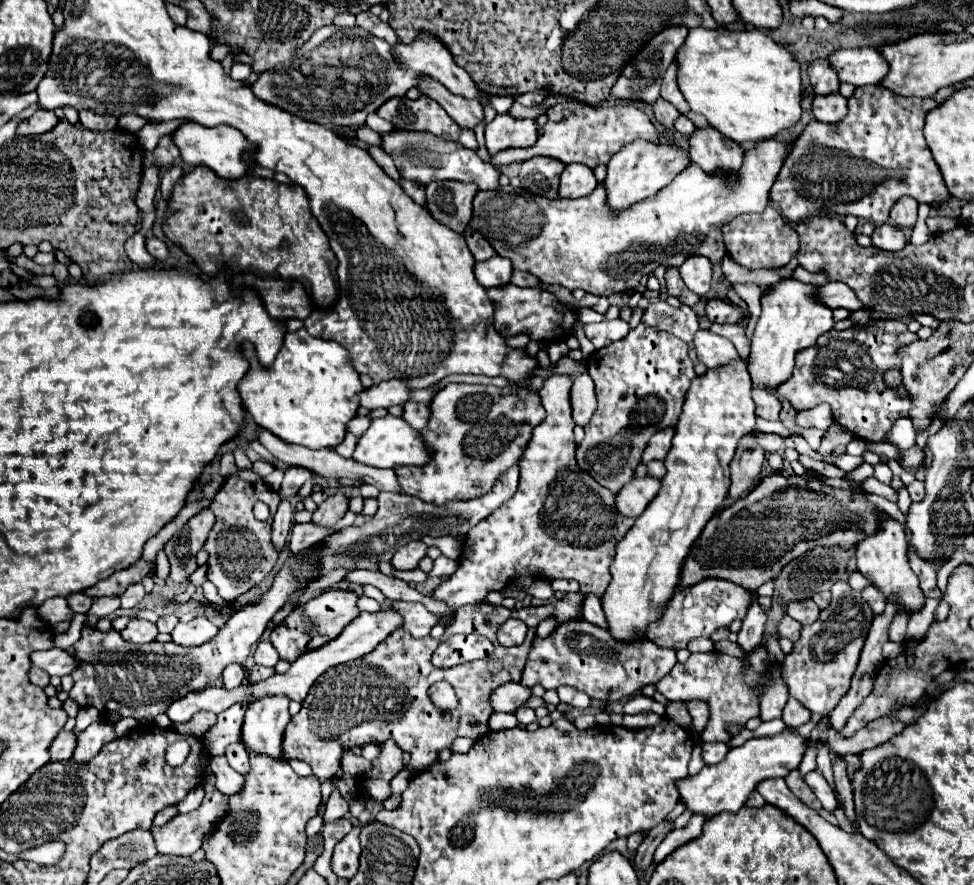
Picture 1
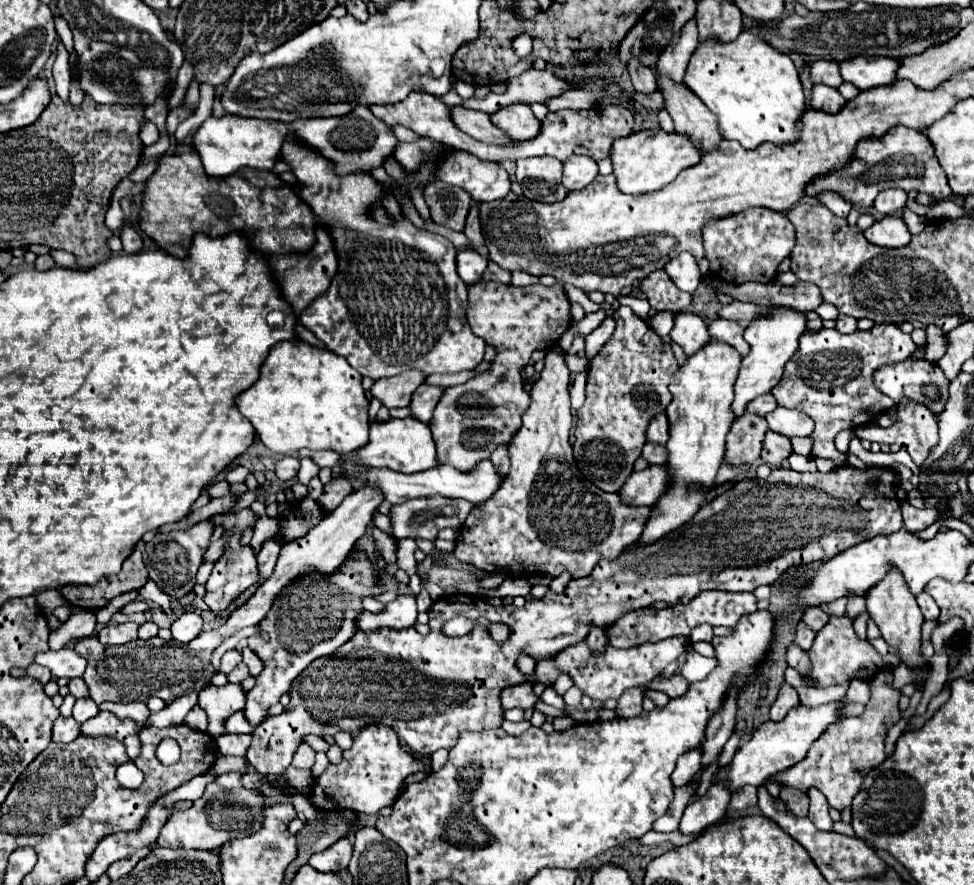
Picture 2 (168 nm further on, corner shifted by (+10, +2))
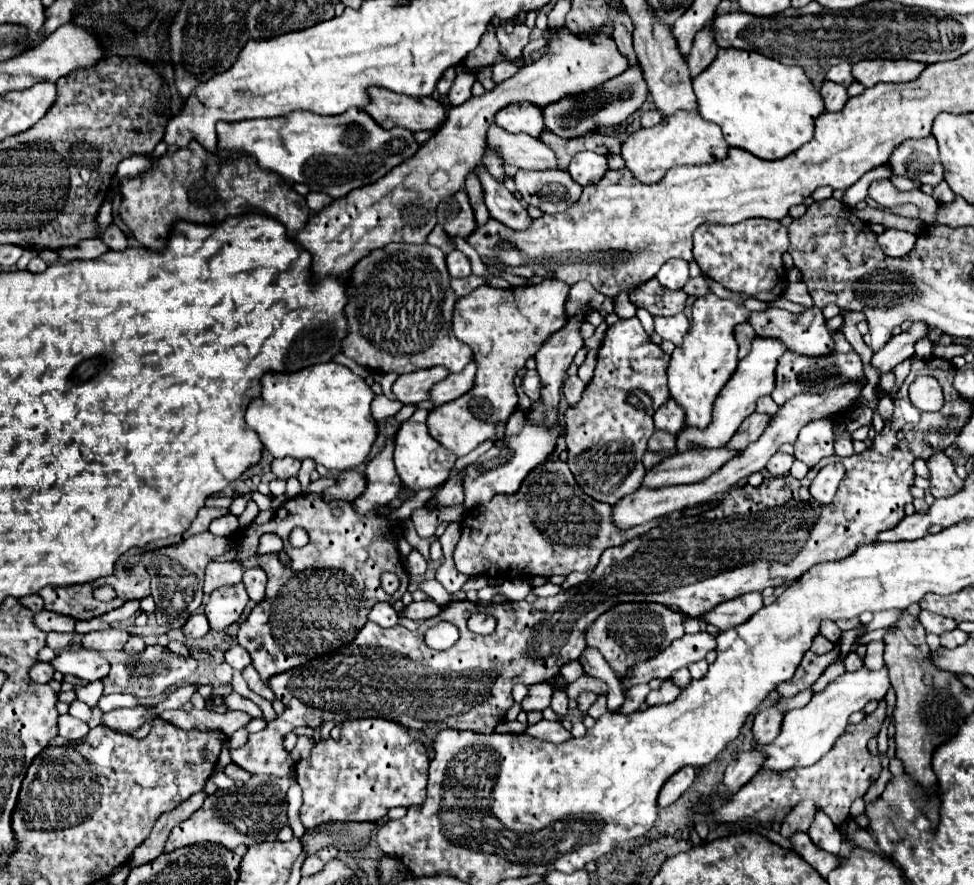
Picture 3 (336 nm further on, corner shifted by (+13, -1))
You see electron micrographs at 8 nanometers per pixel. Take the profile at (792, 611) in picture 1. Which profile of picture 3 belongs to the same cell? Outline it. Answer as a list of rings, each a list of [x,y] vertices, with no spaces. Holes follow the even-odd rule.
[[[823,621],[823,623],[821,623],[821,635],[835,643],[835,641],[839,639],[839,635],[841,635],[841,629],[839,629],[833,621]]]

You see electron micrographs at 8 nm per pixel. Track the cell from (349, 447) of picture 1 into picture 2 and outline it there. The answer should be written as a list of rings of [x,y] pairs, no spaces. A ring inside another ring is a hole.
[[[302,450],[302,452],[300,452],[300,458],[310,458],[310,460],[312,460],[314,464],[318,464],[320,468],[324,468],[324,466],[332,468],[332,466],[340,460],[340,456],[334,454],[334,452],[330,452],[330,450],[324,450],[324,452],[310,452],[310,450]]]

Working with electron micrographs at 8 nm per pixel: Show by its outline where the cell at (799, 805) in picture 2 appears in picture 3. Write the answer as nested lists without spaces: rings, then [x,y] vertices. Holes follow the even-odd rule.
[[[801,801],[797,803],[791,813],[785,817],[783,827],[781,827],[781,835],[783,837],[791,837],[795,831],[807,831],[811,821],[815,815],[815,805],[813,801]]]

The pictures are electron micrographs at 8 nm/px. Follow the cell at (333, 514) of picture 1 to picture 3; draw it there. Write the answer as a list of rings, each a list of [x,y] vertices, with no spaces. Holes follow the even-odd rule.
[[[341,471],[335,485],[323,491],[323,501],[353,501],[365,489],[365,477],[357,471]]]

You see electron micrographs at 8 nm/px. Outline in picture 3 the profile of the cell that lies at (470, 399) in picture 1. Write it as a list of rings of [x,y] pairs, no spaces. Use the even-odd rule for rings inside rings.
[[[543,279],[539,285],[523,285],[509,289],[495,289],[481,285],[467,297],[461,297],[453,311],[453,333],[459,341],[473,349],[477,375],[473,389],[457,401],[445,403],[429,411],[427,427],[431,437],[457,457],[467,455],[477,445],[495,437],[497,425],[517,409],[519,397],[515,387],[515,371],[525,367],[529,357],[565,325],[565,301],[569,285],[557,279]]]

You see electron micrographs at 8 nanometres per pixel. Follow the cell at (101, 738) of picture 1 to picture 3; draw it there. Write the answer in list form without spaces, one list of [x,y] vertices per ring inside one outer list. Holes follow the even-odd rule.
[[[133,707],[133,709],[113,709],[109,713],[103,715],[101,719],[101,725],[113,729],[113,731],[119,731],[119,733],[127,733],[127,735],[133,735],[143,723],[147,717],[151,717],[153,713],[145,713],[145,707]]]

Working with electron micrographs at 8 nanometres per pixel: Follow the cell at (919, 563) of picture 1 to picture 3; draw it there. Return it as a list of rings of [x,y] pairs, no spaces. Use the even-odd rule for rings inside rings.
[[[921,609],[921,613],[919,613],[919,621],[921,621],[921,625],[925,627],[927,633],[935,633],[935,635],[957,627],[957,623],[955,623],[953,619],[943,619],[941,615],[929,613],[929,611],[925,611],[925,609]]]

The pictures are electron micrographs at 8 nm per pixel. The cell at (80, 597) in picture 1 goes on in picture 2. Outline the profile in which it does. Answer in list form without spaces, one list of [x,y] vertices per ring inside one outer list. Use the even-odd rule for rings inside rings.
[[[42,590],[42,592],[36,594],[36,602],[44,610],[44,614],[52,614],[52,610],[56,606],[64,604],[64,598],[60,598],[58,590]]]

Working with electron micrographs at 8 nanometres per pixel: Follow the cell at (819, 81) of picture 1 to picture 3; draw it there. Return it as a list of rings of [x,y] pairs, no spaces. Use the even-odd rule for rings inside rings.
[[[841,63],[841,65],[831,67],[831,69],[827,71],[825,79],[827,79],[827,81],[833,81],[833,83],[839,83],[839,85],[845,85],[845,87],[849,87],[849,85],[855,81],[855,79],[851,77],[851,65],[849,65],[849,63]]]

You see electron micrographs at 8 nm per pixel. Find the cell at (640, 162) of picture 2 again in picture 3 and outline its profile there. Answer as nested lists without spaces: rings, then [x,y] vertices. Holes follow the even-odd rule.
[[[677,111],[671,117],[663,117],[663,121],[651,129],[639,129],[627,137],[621,145],[621,157],[625,167],[637,177],[641,183],[657,183],[671,167],[677,165],[705,165],[713,161],[725,159],[729,145],[723,139],[723,133],[717,125],[703,121],[699,113]]]

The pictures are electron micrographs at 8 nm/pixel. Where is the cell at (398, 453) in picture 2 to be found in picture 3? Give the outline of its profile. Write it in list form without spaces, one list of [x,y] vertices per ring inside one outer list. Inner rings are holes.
[[[417,409],[411,415],[411,419],[407,419],[405,423],[399,425],[399,429],[395,433],[395,469],[397,469],[399,477],[401,477],[401,483],[415,489],[415,491],[437,487],[437,485],[445,483],[451,469],[453,469],[453,463],[457,461],[457,457],[449,449],[441,447],[429,435],[425,419],[427,419],[427,411]]]

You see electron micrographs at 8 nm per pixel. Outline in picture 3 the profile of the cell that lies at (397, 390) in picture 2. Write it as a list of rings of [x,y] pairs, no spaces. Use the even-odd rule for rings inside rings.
[[[437,367],[437,369],[421,369],[417,373],[407,373],[397,377],[397,381],[393,383],[391,391],[395,395],[395,399],[403,405],[415,405],[427,399],[427,393],[431,389],[431,385],[443,381],[449,375],[449,371],[445,367]]]

